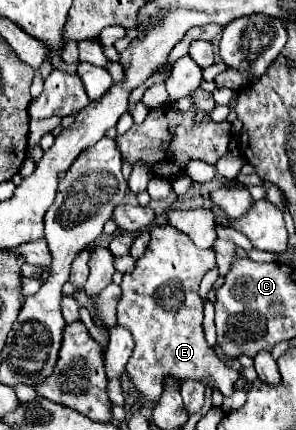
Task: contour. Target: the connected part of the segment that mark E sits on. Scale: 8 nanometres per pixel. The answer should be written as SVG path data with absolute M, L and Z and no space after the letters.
M168 224L150 228L150 236L144 256L136 262L134 272L124 274L120 284L122 298L118 304L118 324L128 328L134 336L134 352L126 364L130 380L136 390L150 400L160 398L166 376L174 376L176 380L194 378L206 386L218 388L222 396L232 396L234 384L244 380L244 376L224 366L214 348L206 344L202 330L202 300L198 296L198 286L204 274L216 268L214 250L196 248L186 234Z

